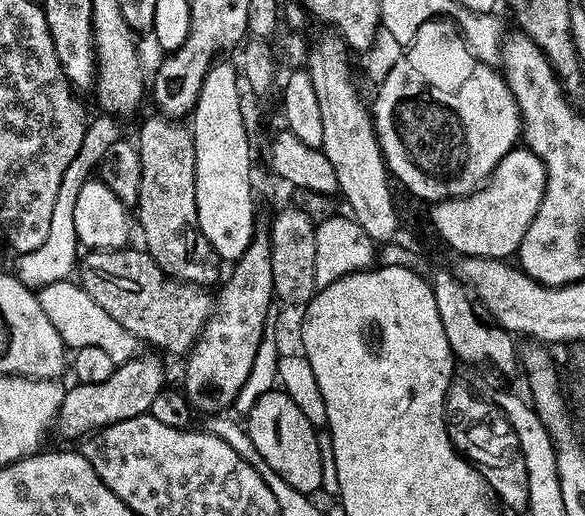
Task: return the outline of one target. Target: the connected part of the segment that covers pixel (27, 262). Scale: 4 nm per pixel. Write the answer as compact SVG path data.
M98 114L95 120L91 119L87 123L84 142L76 158L68 162L68 170L64 170L64 178L60 178L60 191L56 194L56 202L52 209L52 226L48 230L48 238L44 238L44 246L31 252L23 252L17 257L16 276L27 288L39 290L38 288L44 287L45 284L54 284L57 280L64 279L69 272L71 275L75 271L80 260L80 245L76 234L76 194L80 194L83 185L91 179L92 171L102 163L108 146L112 146L112 142L120 139L118 124L114 120L117 119L113 115Z

